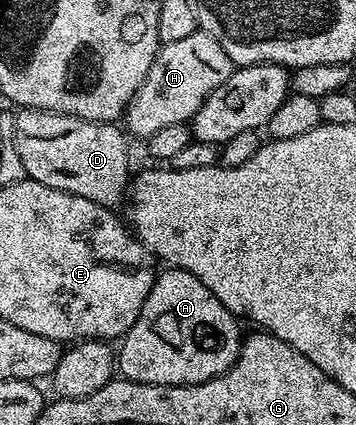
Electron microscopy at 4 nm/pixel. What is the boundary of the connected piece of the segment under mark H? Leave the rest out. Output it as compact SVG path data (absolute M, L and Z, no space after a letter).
M197 30L189 34L189 38L181 38L181 42L169 42L162 45L155 56L153 66L149 66L149 74L145 74L145 82L135 91L135 96L127 103L125 128L132 137L148 138L174 123L186 124L194 118L201 102L233 70L229 54L221 50L221 42L208 32Z

